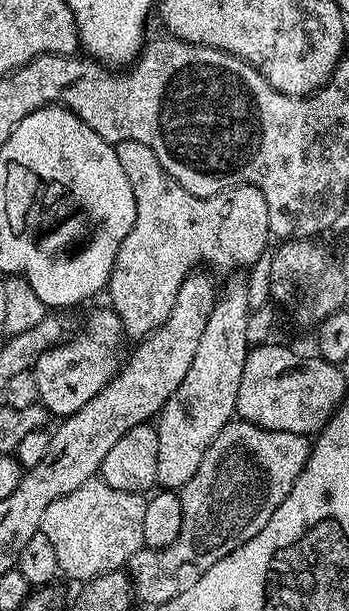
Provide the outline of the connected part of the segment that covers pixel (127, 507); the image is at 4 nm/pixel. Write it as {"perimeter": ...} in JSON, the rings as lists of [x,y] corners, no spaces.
{"perimeter":[[[101,479],[81,483],[77,491],[53,499],[41,515],[39,528],[45,539],[53,543],[60,574],[84,583],[107,572],[122,570],[127,560],[144,548],[141,531],[146,506],[144,494],[117,491]]]}

